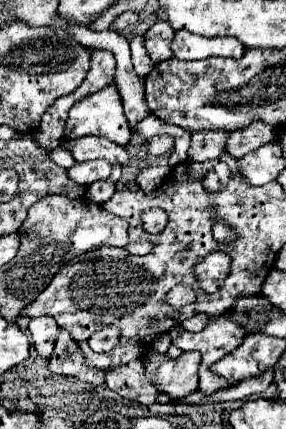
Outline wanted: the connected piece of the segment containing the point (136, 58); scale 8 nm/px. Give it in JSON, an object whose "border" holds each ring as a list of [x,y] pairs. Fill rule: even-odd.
{"border":[[[134,36],[130,42],[132,48],[132,64],[138,76],[148,76],[150,70],[154,68],[154,62],[150,62],[150,56],[146,54],[146,48],[142,46],[142,36]]]}

